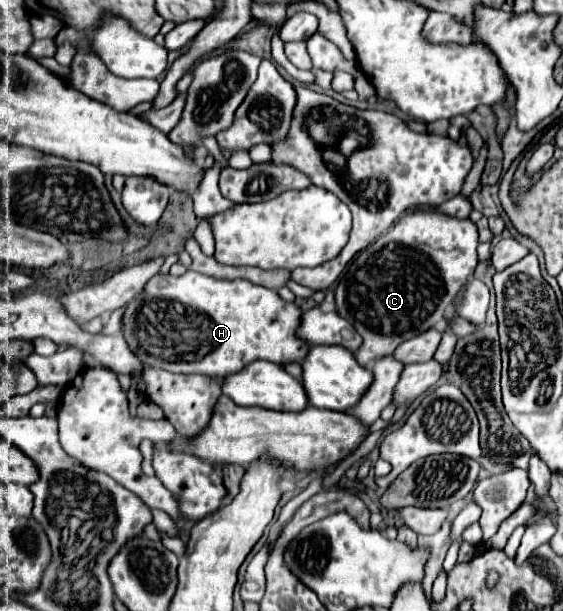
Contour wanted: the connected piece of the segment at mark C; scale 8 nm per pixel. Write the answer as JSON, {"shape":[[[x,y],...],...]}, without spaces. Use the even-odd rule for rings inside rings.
{"shape":[[[416,209],[412,213],[404,213],[394,227],[356,255],[344,279],[340,277],[334,295],[336,313],[350,321],[362,337],[362,345],[354,353],[362,367],[370,367],[376,359],[392,355],[402,341],[438,327],[444,321],[444,311],[452,305],[478,265],[476,245],[478,229],[470,219],[442,217],[432,209]]]}

